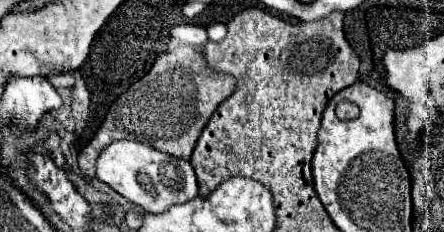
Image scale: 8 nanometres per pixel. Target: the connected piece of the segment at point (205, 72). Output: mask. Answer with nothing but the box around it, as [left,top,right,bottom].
[78,46,236,178]

